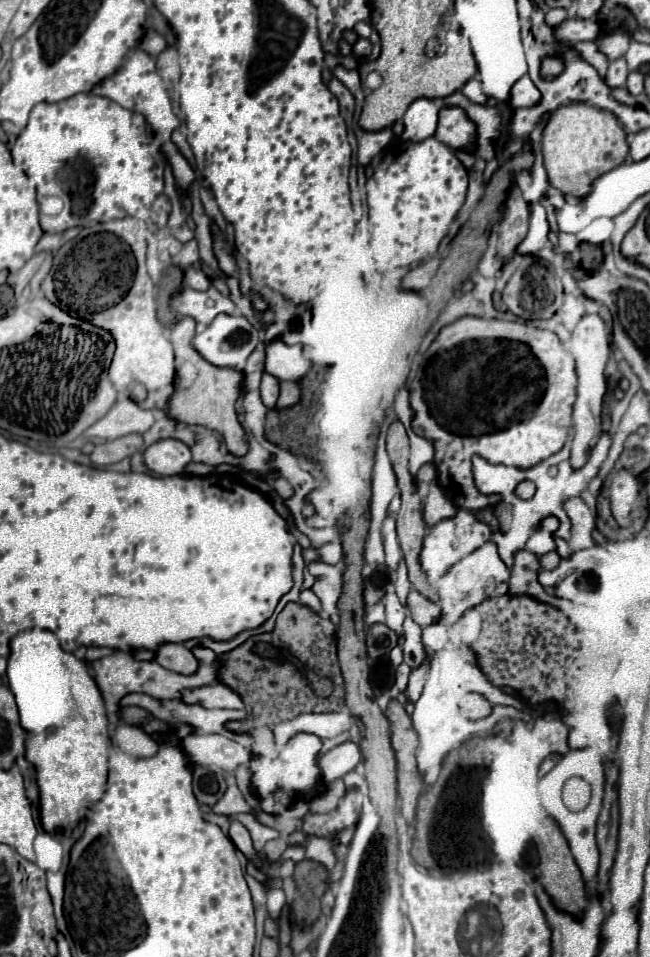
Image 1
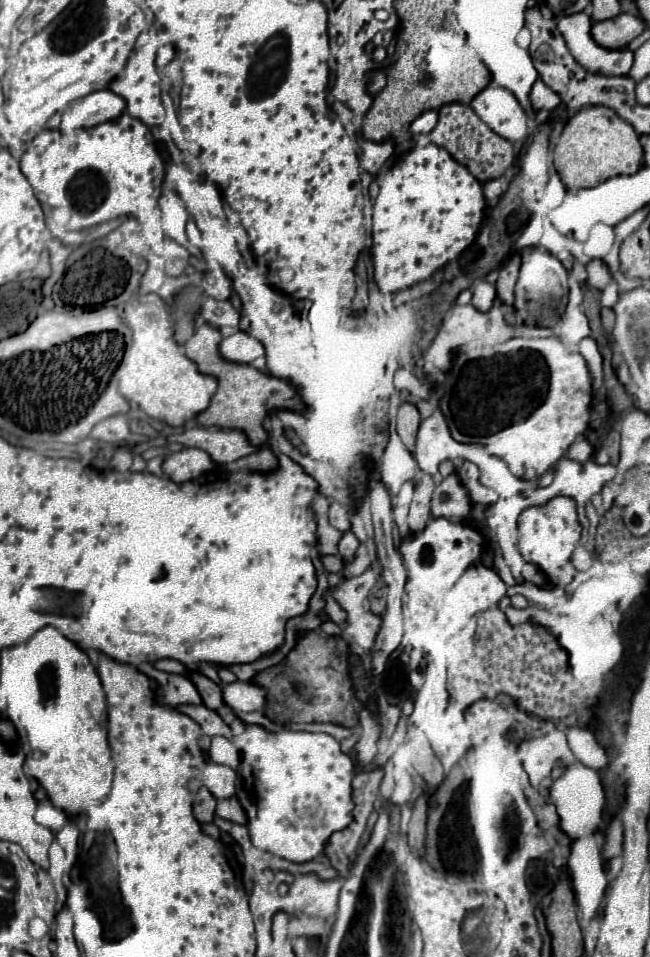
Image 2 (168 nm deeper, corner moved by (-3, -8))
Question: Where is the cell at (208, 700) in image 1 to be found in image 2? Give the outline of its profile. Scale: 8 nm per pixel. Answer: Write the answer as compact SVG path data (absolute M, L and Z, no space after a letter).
M234 682L222 688L224 702L238 714L262 710L266 704L266 688L252 682Z

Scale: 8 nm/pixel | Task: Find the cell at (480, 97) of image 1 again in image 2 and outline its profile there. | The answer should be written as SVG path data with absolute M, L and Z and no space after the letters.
M500 86L484 88L470 104L474 112L502 138L522 140L528 130L528 116L512 92Z

